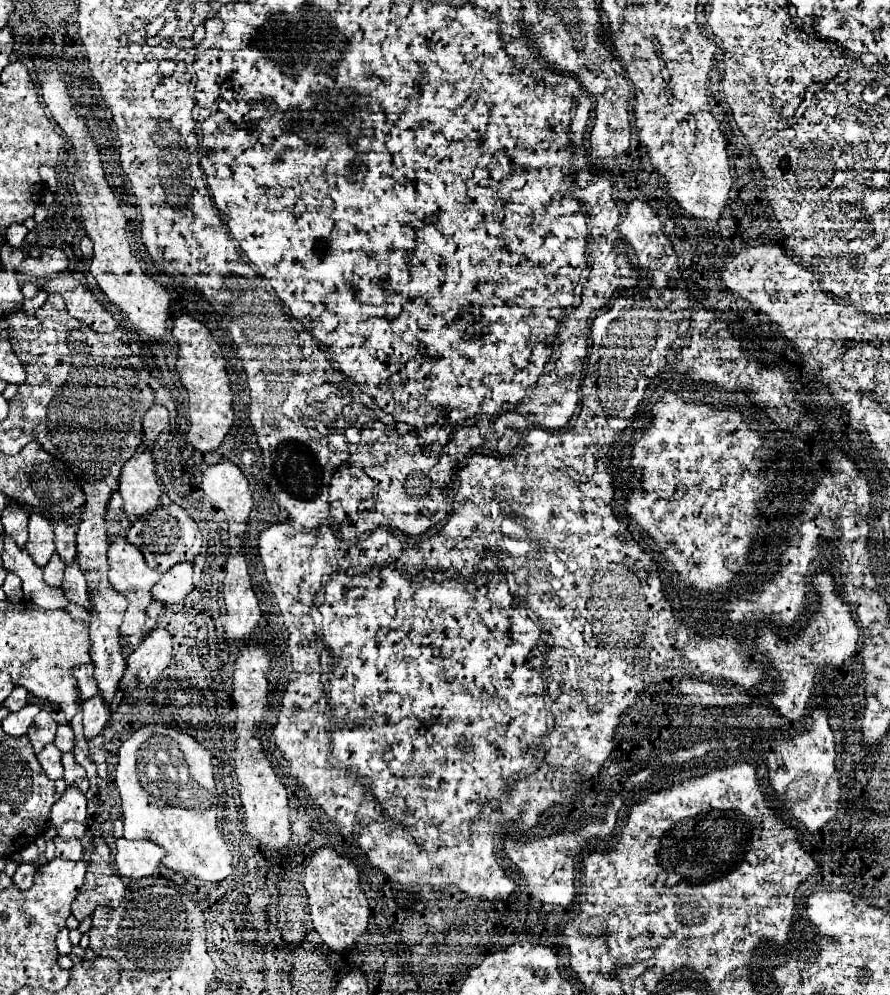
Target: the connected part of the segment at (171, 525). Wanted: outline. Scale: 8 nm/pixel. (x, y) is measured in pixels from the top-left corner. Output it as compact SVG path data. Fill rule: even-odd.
M171 503L167 507L159 505L155 511L151 511L151 515L139 517L129 531L127 541L135 543L141 549L141 553L151 569L165 573L175 563L193 561L201 551L201 537L203 537L203 533L199 529L197 521L183 507Z

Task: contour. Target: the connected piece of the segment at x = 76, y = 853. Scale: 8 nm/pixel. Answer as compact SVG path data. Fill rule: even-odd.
M55 837L55 855L63 857L63 859L71 859L71 861L81 861L83 859L83 845L79 839L61 839Z

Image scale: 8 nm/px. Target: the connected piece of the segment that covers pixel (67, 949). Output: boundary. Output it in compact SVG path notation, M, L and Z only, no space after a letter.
M61 929L61 931L57 933L57 949L59 949L61 955L71 955L71 947L73 947L73 945L71 945L67 933L69 933L67 929Z

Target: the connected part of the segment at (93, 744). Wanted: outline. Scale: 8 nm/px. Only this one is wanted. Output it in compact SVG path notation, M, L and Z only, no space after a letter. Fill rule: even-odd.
M97 735L95 739L91 739L91 741L89 741L91 757L93 757L93 761L95 761L97 775L99 775L101 779L105 779L105 777L107 777L107 762L103 743L104 738L102 735Z

